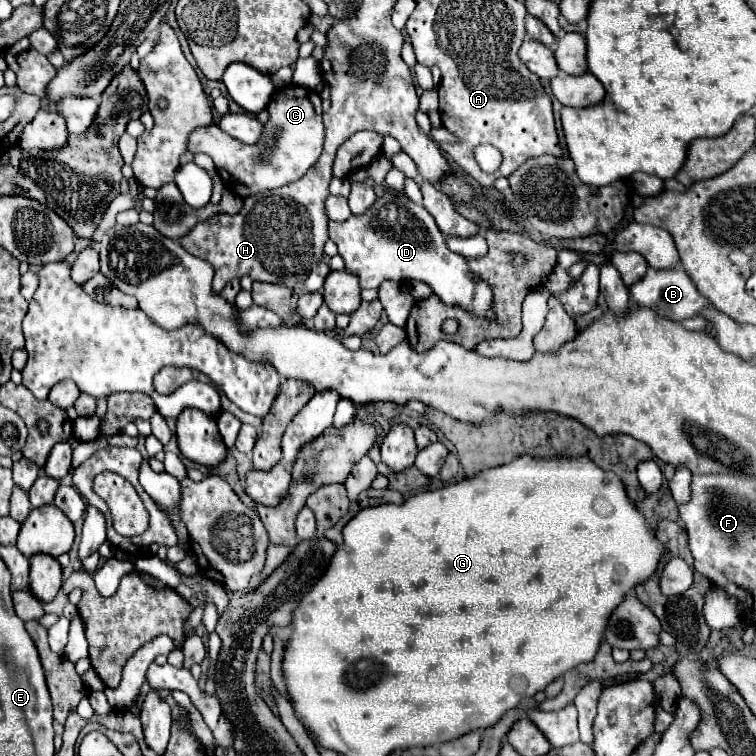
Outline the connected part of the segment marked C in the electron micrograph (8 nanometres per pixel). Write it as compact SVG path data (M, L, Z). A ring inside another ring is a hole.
M286 85L272 95L267 111L270 113L270 119L264 124L261 139L257 144L246 145L236 139L230 139L230 135L222 133L216 125L196 129L188 141L188 151L210 155L226 189L234 191L242 198L294 183L322 155L325 128L322 125L322 101L316 91L298 85ZM274 131L278 131L278 139L272 139L274 157L260 161L260 149L268 147Z

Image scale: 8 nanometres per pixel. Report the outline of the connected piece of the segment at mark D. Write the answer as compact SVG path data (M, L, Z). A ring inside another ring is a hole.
M404 193L382 195L372 203L372 207L366 213L350 215L342 223L330 221L328 231L330 231L330 239L338 245L338 253L346 263L346 271L354 273L360 279L362 289L378 289L382 281L408 283L410 279L414 279L414 281L426 283L442 303L456 305L456 307L472 313L474 317L480 317L480 319L484 317L486 321L496 321L496 313L492 307L494 295L492 295L492 289L488 287L488 283L470 271L466 257L448 249L446 237L438 229L434 217L422 205L410 201Z

